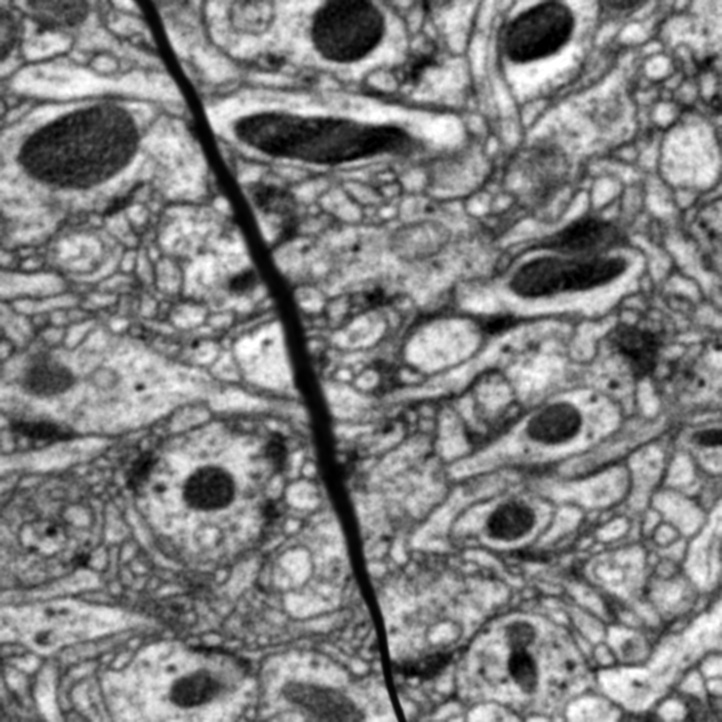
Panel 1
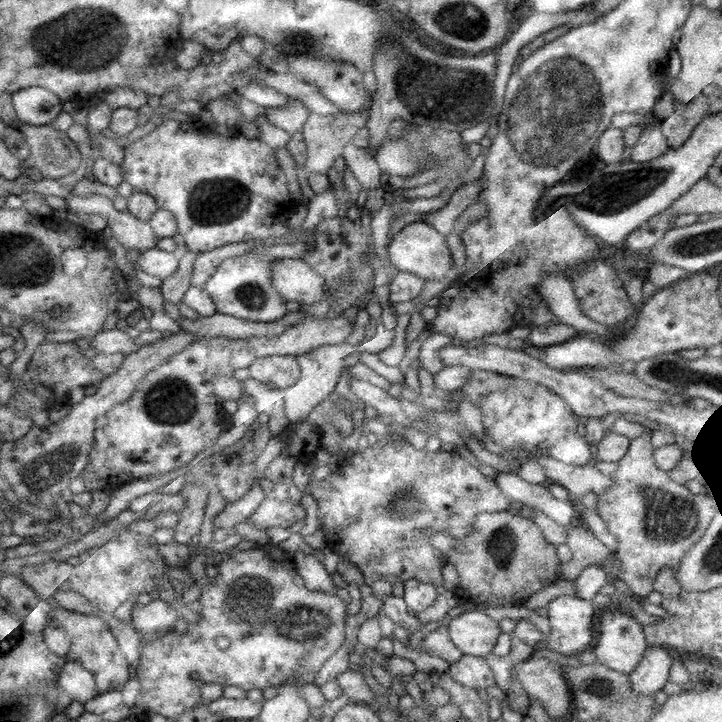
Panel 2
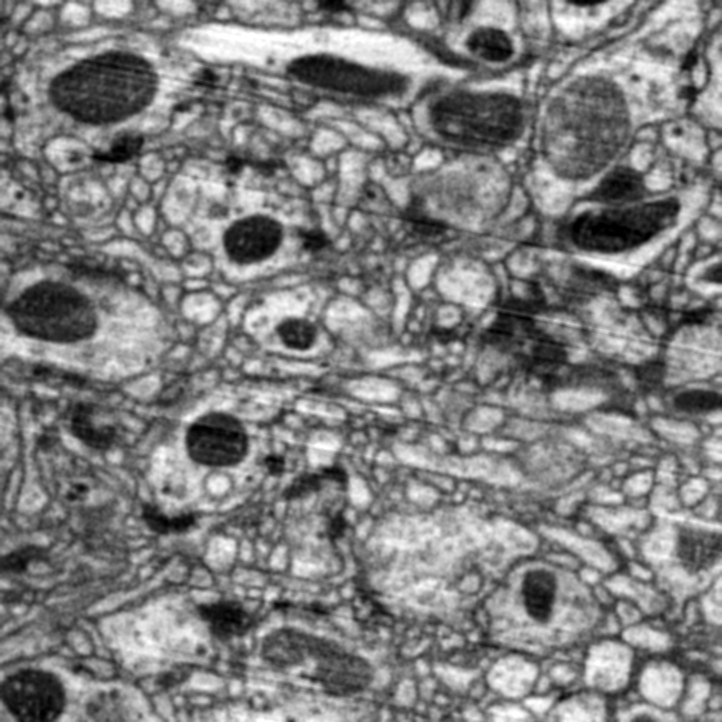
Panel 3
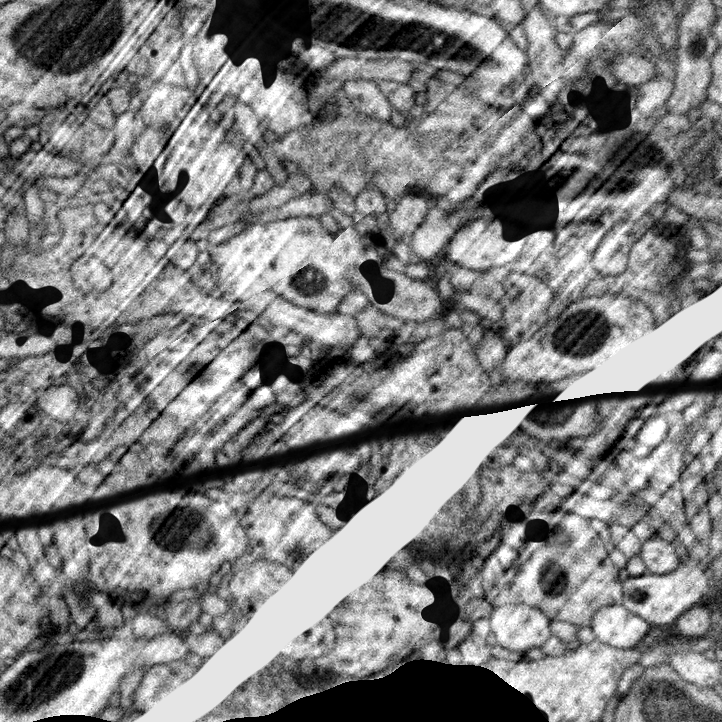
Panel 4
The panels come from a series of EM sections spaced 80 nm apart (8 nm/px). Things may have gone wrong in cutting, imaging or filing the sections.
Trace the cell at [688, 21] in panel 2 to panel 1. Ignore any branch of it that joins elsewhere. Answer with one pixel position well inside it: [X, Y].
[690, 157]

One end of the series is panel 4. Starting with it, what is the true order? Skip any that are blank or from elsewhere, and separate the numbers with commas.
4, 1, 3, 2

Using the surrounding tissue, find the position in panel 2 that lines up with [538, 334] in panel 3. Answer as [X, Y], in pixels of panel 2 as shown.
[524, 293]

